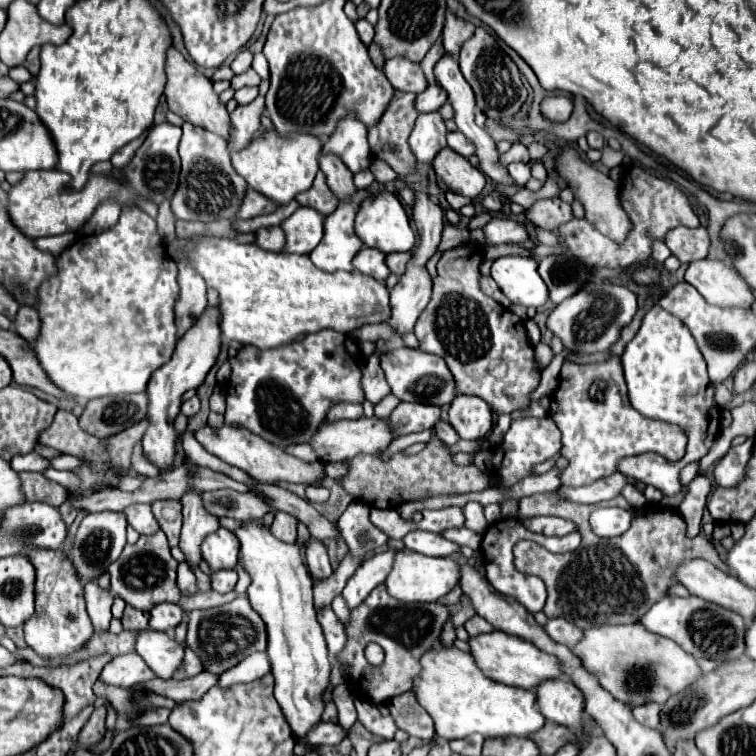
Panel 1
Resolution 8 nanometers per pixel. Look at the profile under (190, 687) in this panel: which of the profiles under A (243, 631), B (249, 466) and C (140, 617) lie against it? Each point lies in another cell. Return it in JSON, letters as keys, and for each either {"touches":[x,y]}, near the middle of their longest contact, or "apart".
{"A":{"touches":[211,672]},"B":"apart","C":"apart"}

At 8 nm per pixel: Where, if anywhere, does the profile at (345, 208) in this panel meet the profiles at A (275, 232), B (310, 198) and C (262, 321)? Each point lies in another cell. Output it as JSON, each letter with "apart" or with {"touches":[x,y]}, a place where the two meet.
{"A":"apart","B":{"touches":[334,209]},"C":{"touches":[327,271]}}

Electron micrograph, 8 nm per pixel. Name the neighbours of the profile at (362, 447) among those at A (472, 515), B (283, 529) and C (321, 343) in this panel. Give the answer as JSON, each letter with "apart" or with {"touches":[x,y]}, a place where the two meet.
{"A":"apart","B":"apart","C":{"touches":[317,430]}}

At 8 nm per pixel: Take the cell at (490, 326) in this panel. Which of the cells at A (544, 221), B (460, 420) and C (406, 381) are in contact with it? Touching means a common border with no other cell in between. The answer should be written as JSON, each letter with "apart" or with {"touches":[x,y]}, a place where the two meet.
{"A":"apart","B":{"touches":[477,397]},"C":{"touches":[445,365]}}

